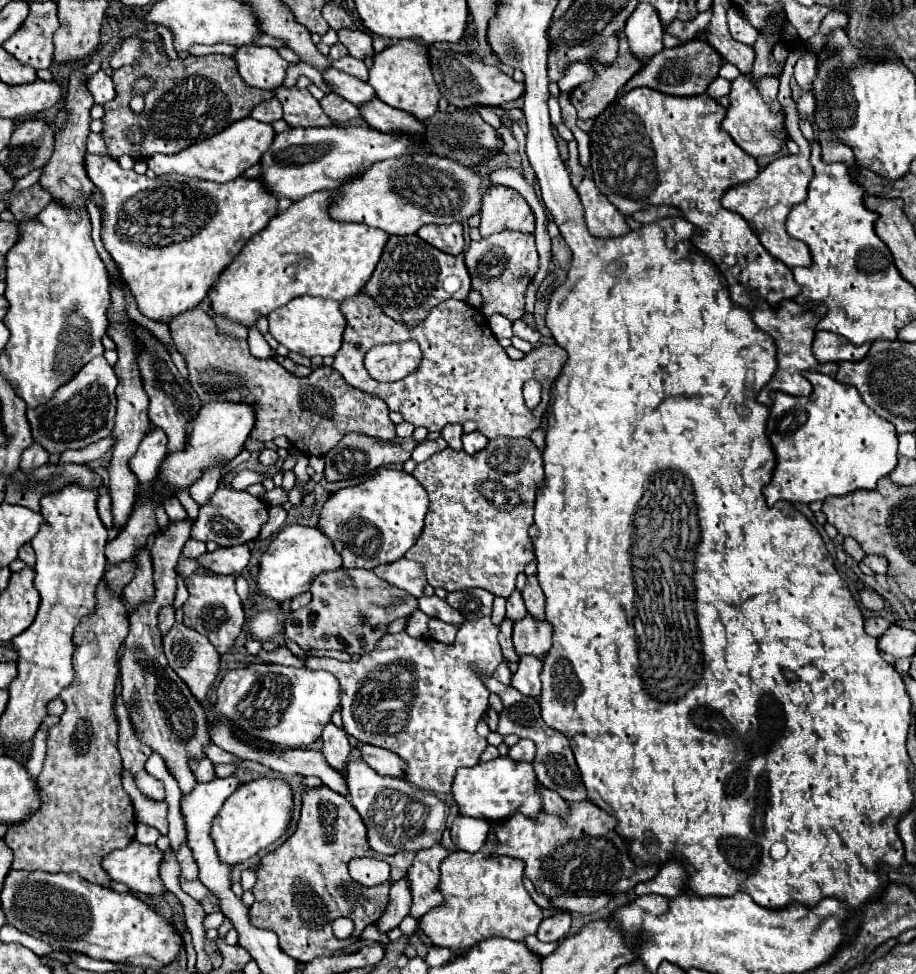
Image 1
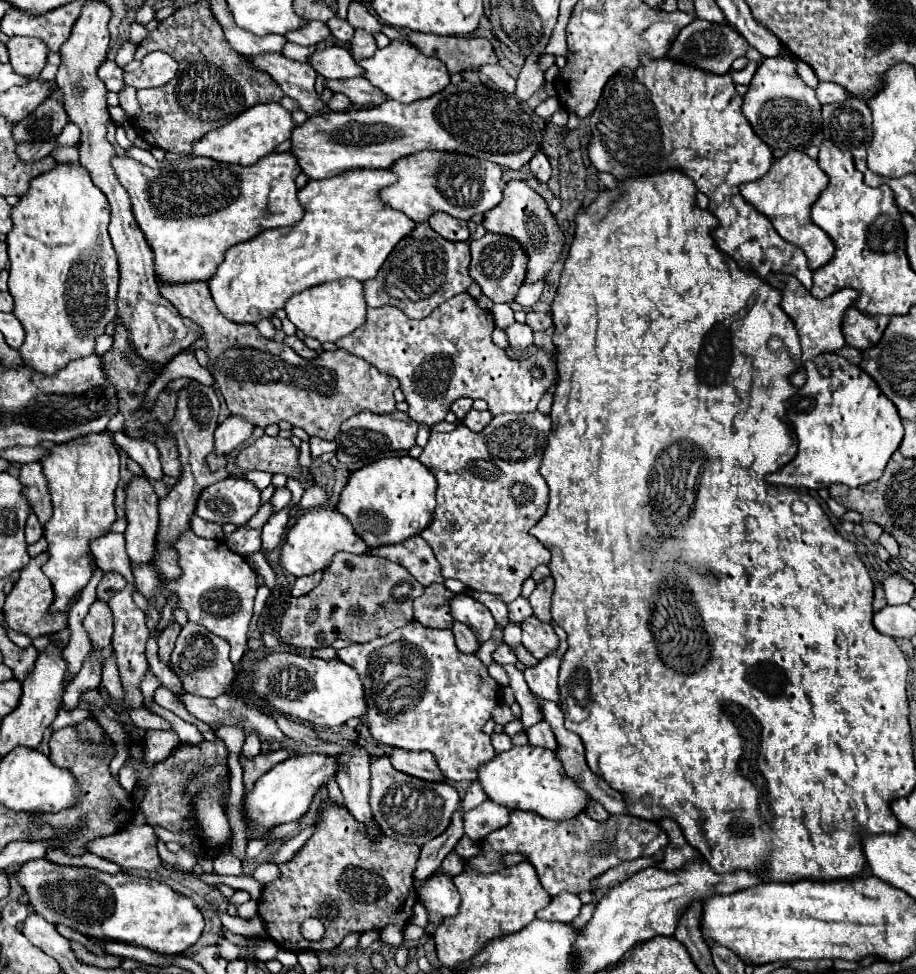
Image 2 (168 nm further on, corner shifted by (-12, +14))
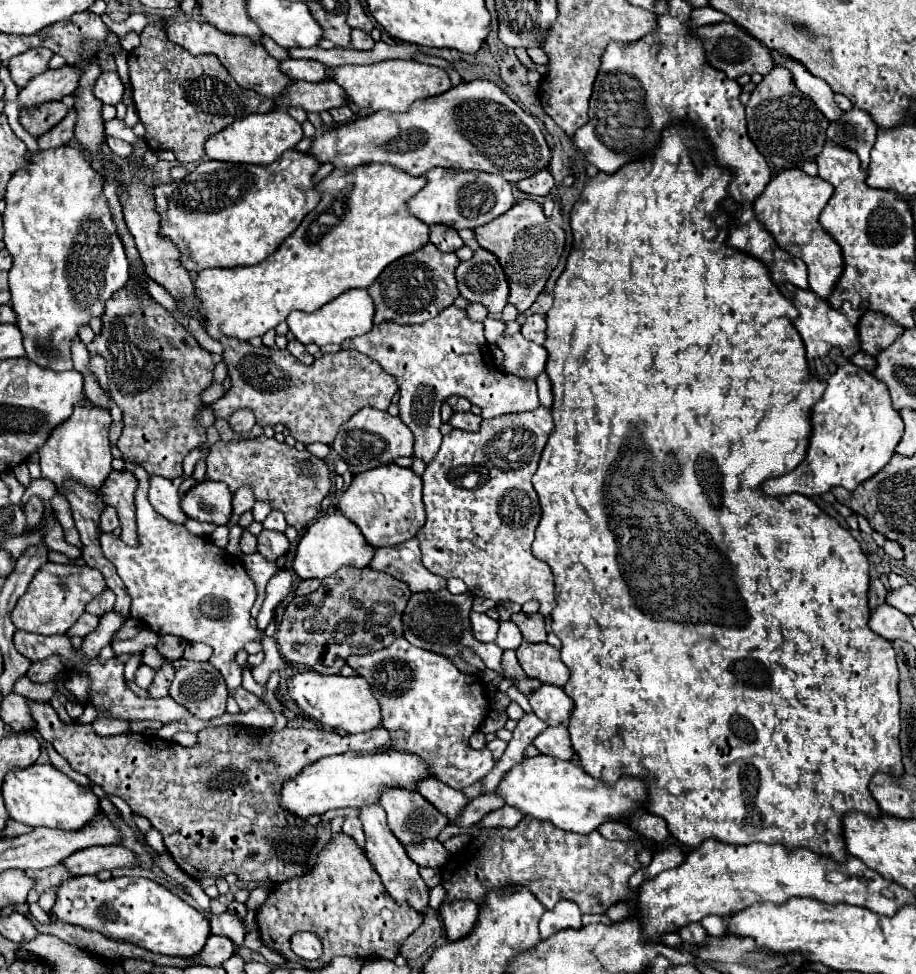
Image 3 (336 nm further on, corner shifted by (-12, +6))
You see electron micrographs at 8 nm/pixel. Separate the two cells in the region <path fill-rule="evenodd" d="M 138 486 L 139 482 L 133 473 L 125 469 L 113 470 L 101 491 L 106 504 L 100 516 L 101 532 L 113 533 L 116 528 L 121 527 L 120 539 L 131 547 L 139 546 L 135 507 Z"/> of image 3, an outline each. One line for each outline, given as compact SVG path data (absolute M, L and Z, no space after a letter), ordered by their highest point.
M125 469L113 470L101 491L104 504L118 508L122 529L120 539L126 546L131 547L139 546L135 507L135 492L138 486L139 482L133 473Z
M106 505L100 516L100 529L102 533L113 533L120 527L118 508Z

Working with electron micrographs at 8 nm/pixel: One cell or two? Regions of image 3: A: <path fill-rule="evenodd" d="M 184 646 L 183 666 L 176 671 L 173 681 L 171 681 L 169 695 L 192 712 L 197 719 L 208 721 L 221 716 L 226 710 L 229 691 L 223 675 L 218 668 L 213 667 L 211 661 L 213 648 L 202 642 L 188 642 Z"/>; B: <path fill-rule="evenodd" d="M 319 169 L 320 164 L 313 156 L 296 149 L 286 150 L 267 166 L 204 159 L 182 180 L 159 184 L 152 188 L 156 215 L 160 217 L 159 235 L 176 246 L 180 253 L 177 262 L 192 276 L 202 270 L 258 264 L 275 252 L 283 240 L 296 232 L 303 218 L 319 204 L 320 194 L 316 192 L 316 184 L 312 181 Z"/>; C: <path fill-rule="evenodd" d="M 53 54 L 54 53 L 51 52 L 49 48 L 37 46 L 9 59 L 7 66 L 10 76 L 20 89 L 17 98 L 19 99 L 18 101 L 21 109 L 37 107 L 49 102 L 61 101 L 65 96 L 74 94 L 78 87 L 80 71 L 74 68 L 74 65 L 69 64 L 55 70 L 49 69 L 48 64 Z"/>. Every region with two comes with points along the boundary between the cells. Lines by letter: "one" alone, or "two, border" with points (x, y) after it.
A: two, border (183, 659), (195, 661), (210, 660)
B: one
C: two, border (48, 69), (35, 75), (20, 89)

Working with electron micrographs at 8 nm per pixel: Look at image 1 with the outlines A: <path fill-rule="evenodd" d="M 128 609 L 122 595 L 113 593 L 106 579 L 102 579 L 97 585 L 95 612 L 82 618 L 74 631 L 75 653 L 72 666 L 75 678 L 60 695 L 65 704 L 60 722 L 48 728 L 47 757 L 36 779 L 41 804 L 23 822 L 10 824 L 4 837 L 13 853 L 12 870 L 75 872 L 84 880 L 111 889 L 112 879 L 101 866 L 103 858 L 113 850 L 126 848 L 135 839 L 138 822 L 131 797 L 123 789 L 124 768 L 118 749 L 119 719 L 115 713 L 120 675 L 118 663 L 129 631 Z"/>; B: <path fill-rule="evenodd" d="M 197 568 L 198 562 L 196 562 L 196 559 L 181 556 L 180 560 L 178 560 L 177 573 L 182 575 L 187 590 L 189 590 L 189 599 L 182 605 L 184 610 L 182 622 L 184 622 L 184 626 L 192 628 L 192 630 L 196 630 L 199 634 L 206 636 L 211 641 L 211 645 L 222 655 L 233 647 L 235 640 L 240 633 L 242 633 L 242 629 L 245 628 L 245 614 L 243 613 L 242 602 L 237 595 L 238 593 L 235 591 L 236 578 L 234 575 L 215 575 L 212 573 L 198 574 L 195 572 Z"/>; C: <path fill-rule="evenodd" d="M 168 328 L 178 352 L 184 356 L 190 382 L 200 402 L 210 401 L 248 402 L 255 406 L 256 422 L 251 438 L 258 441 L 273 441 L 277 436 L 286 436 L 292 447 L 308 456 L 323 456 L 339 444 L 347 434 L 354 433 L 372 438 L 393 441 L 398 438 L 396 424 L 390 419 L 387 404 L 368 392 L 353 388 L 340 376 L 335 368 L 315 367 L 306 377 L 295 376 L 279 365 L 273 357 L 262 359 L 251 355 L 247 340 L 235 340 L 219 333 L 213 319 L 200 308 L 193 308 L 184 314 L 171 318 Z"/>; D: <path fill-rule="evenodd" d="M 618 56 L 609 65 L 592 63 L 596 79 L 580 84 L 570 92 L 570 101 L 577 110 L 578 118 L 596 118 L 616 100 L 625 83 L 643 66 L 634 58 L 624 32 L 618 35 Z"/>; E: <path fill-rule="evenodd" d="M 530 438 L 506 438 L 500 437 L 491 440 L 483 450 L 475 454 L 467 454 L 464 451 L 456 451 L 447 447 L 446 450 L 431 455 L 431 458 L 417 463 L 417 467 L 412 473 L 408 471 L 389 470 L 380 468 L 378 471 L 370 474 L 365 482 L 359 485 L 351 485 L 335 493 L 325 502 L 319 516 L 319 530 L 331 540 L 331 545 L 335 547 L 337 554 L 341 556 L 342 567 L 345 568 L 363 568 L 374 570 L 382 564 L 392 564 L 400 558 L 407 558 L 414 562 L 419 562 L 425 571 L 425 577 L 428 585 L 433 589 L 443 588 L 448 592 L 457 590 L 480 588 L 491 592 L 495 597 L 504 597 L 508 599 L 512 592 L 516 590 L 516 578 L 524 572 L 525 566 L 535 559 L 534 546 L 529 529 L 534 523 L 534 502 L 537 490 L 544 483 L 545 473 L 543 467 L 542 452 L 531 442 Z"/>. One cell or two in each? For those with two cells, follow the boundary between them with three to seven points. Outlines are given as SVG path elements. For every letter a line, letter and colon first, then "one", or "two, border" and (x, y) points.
A: one
B: one
C: one
D: one
E: two, border (412, 473), (424, 487), (429, 503), (423, 518), (421, 533), (406, 550), (405, 556)

